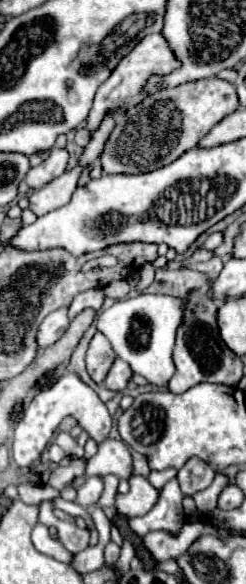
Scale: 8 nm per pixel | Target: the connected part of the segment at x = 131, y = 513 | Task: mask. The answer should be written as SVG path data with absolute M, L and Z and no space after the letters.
M133 475L129 479L131 491L127 495L117 495L115 499L115 509L117 513L125 517L141 517L147 513L157 501L159 501L159 491L149 483L149 479L141 475Z

